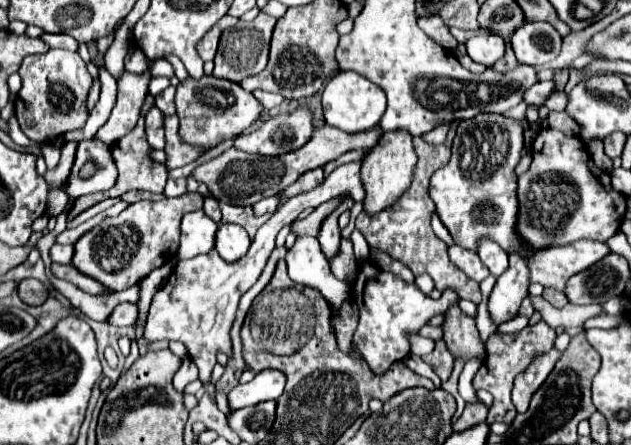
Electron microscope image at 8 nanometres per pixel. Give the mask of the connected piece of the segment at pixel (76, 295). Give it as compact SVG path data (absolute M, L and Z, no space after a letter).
M47 271L51 283L55 285L55 289L67 297L71 301L73 307L81 309L89 319L95 319L95 321L107 321L109 313L113 313L113 309L123 303L123 301L133 301L137 303L139 299L139 285L133 285L125 291L119 291L119 293L111 293L111 295L89 295L89 293L83 293L81 289L77 289L75 285L67 283L67 281L59 281L59 279L53 279L51 273Z

